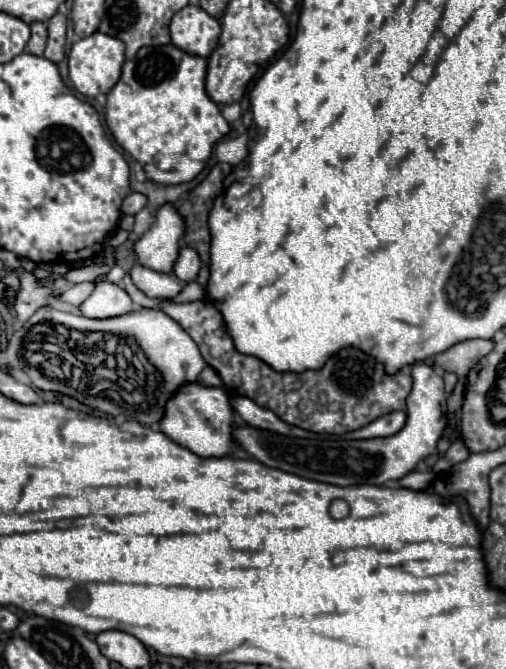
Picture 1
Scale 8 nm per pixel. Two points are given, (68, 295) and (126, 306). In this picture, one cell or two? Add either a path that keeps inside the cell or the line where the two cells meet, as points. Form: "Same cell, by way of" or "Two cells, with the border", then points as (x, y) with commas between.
Two cells, with the border (76, 309), (93, 293), (97, 281)

